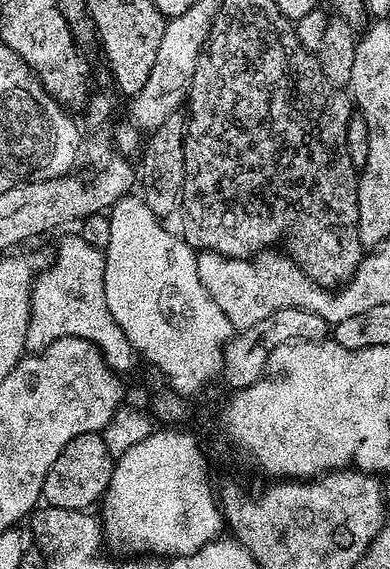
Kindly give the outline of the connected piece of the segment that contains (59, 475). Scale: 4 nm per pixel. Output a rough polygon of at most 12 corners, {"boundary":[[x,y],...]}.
{"boundary":[[101,433],[76,435],[42,484],[52,509],[89,510],[115,458]]}

